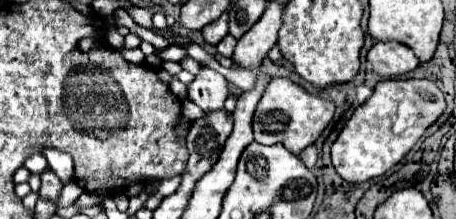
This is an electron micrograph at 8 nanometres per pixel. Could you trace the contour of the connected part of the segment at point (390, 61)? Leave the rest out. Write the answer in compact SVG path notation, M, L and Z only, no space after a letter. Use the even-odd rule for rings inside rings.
M374 43L366 55L366 61L372 65L372 71L380 77L396 77L410 73L418 67L418 57L402 43Z

